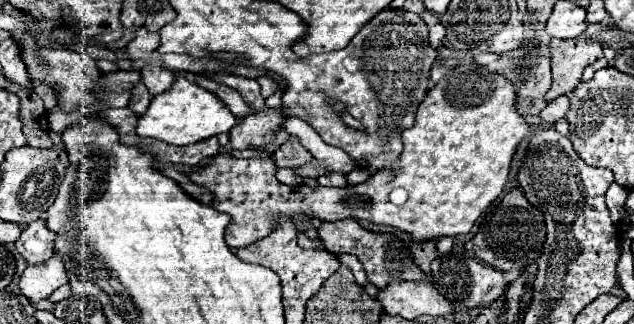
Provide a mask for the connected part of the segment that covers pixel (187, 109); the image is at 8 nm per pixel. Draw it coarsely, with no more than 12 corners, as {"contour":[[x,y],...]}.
{"contour":[[178,76],[136,134],[188,146],[230,132],[236,116]]}

